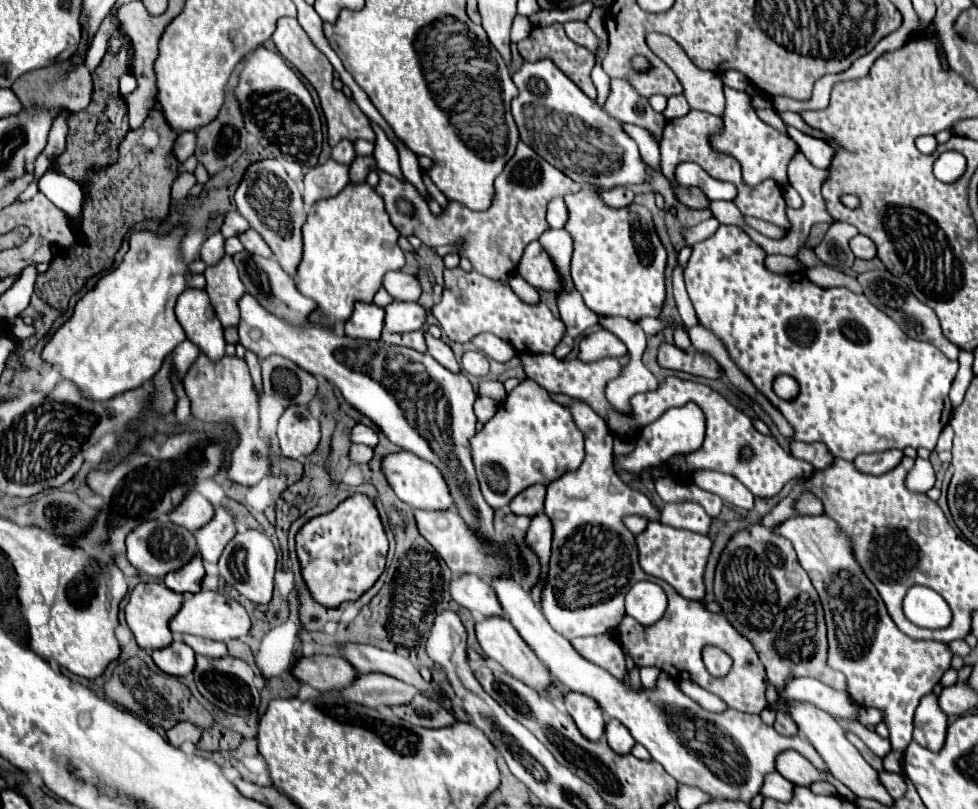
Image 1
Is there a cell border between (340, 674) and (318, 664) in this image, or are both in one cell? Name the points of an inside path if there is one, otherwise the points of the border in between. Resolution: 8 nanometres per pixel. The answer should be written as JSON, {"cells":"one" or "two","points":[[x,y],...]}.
{"cells":"one","points":[[329,672]]}

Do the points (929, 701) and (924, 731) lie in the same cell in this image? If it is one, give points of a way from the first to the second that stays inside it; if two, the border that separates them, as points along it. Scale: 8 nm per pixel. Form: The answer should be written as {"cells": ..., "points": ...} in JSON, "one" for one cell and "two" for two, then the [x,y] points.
{"cells":"one","points":[[933,725]]}

